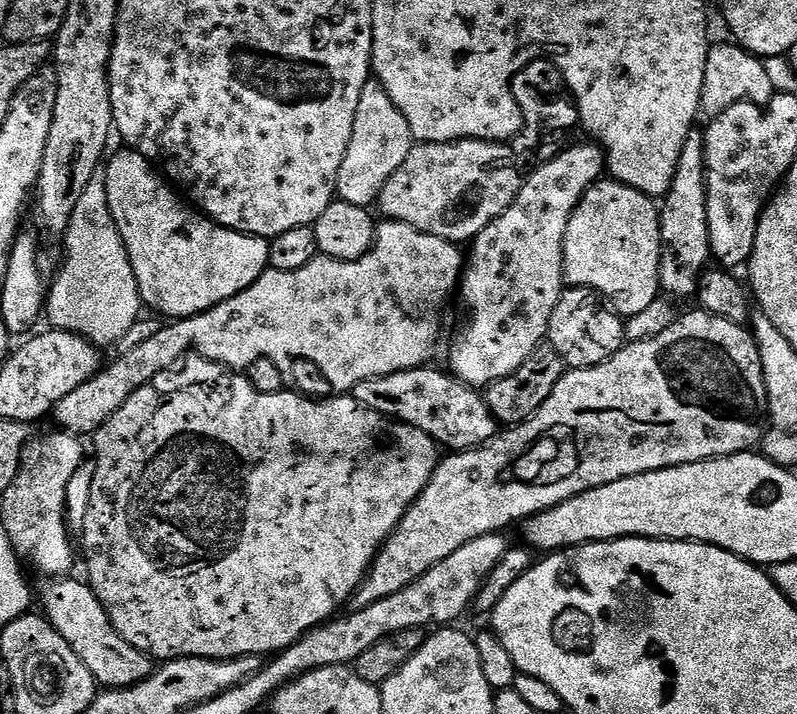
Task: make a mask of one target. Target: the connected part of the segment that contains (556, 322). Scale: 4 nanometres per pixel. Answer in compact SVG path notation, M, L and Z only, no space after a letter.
M565 287L564 293L558 298L558 306L554 306L554 314L550 314L550 326L548 327L547 343L552 345L558 354L562 354L565 365L569 369L589 368L598 366L602 362L609 360L618 350L623 348L626 343L624 335L625 321L619 312L611 307L609 301L605 300L600 293L592 288L573 288Z

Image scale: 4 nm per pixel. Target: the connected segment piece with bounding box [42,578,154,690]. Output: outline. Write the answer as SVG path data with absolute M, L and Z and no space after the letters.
M56 578L44 588L43 615L70 642L70 650L86 662L86 670L94 674L97 685L105 689L129 688L138 682L142 682L154 671L153 657L140 648L130 646L122 634L110 622L108 611L102 606L102 602L96 597L92 585L83 579Z

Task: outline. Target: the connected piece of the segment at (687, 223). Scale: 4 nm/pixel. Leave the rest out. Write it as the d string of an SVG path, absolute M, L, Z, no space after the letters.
M693 130L686 138L686 146L682 146L682 158L678 158L678 170L674 172L674 182L663 196L660 208L660 287L672 298L695 297L700 276L712 260L704 135L703 131Z

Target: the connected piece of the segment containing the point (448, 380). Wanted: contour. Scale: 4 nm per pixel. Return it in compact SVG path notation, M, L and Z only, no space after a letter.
M425 366L366 378L366 382L358 382L350 394L362 402L362 406L422 430L437 445L444 447L445 444L448 450L476 448L479 444L485 444L497 435L498 425L483 395L472 385L461 384L455 376L444 372L435 372L432 366Z

